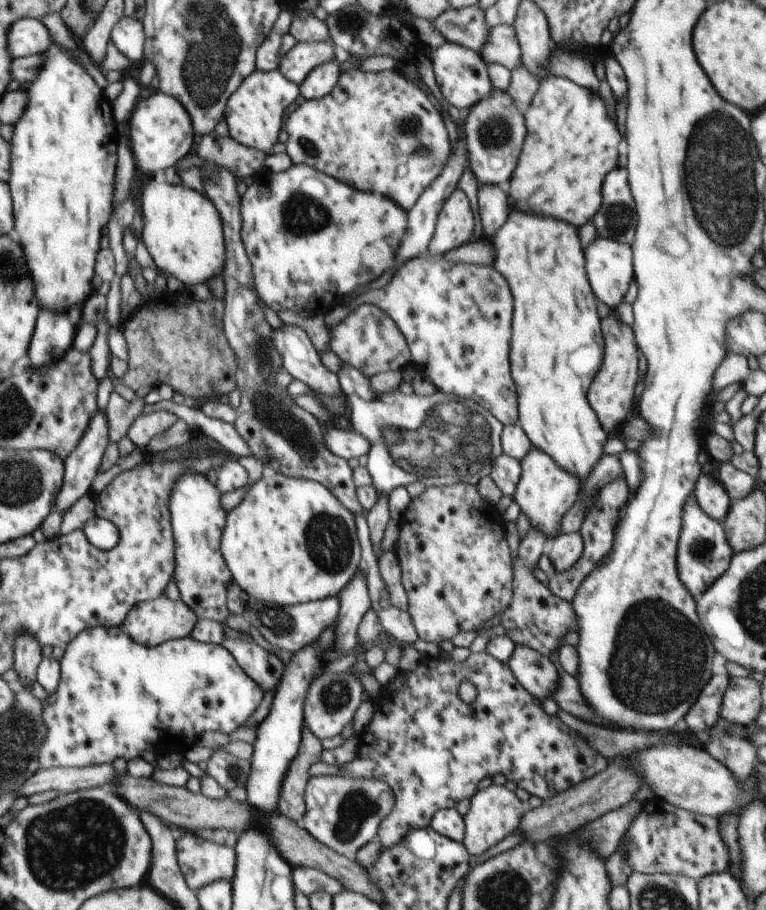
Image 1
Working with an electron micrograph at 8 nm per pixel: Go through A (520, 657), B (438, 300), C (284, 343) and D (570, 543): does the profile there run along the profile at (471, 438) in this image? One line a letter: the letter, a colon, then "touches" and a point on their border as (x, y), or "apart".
A: apart
B: touches (474, 402)
C: touches (338, 380)
D: apart

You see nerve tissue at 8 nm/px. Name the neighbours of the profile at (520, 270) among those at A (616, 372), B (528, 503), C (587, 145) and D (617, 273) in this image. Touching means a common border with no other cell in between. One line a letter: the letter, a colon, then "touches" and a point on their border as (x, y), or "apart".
A: touches (593, 380)
B: touches (558, 465)
C: touches (546, 216)
D: touches (587, 276)

